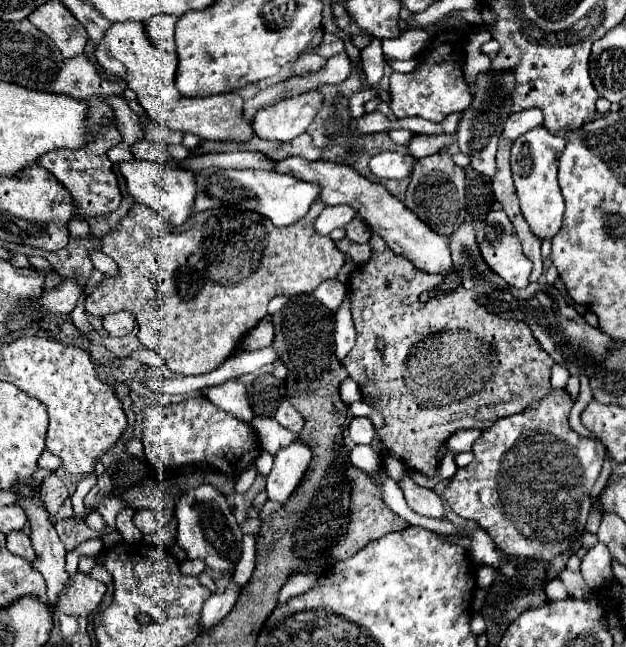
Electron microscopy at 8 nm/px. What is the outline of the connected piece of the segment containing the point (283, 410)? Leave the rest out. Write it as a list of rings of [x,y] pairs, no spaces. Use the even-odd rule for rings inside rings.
[[[284,400],[280,406],[278,406],[278,412],[276,412],[276,420],[284,426],[284,428],[288,428],[288,430],[292,430],[292,432],[302,432],[302,428],[304,428],[304,418],[300,416],[300,412],[296,412],[294,408],[292,408],[292,404],[288,404],[288,400]]]

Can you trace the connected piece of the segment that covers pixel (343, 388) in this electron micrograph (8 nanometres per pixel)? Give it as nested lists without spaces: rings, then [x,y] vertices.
[[[351,378],[342,381],[339,390],[340,398],[345,404],[352,404],[362,398],[358,384],[356,384]]]

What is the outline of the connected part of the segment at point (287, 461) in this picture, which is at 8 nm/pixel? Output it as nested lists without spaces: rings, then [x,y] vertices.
[[[292,442],[290,446],[282,448],[274,456],[274,466],[266,480],[268,498],[284,504],[284,500],[288,500],[288,496],[302,480],[310,458],[312,450],[304,442]]]

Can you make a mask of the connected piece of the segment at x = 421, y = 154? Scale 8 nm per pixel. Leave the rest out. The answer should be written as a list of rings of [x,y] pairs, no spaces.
[[[438,134],[438,136],[414,136],[408,144],[406,144],[406,150],[414,156],[414,158],[426,158],[430,154],[436,154],[440,152],[444,146],[452,144],[454,142],[454,136],[444,136],[444,134]]]

